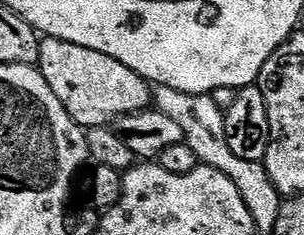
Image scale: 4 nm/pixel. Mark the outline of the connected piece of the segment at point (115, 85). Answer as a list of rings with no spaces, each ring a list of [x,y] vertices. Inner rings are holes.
[[[44,37],[39,44],[37,69],[45,76],[71,119],[84,128],[102,126],[116,116],[137,114],[150,107],[147,105],[151,102],[152,83],[101,52]]]

